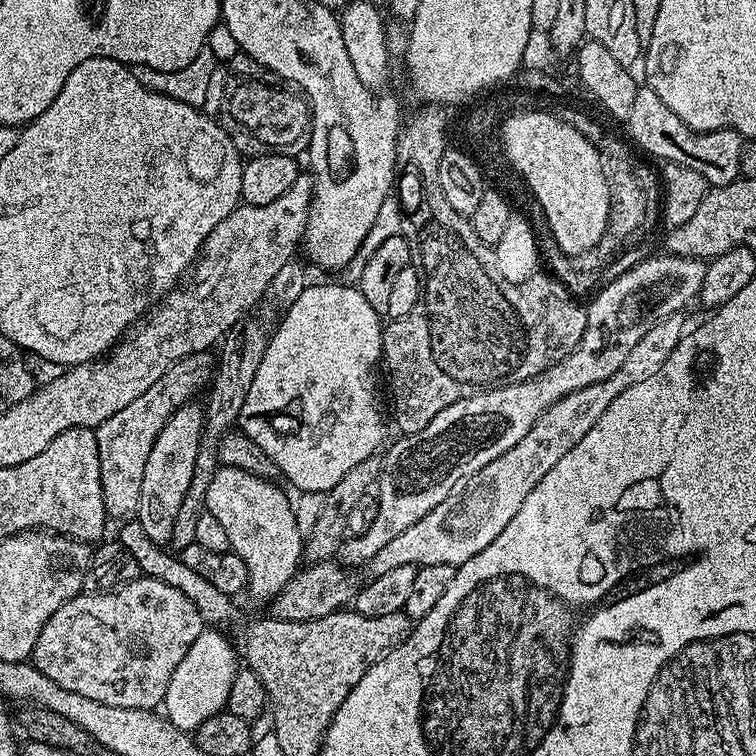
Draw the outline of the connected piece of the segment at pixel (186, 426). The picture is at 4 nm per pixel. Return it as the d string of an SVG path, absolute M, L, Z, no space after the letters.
M183 404L166 422L162 434L158 434L154 442L154 450L150 450L150 458L146 458L146 471L142 473L142 502L138 502L134 519L142 522L146 534L155 544L168 546L171 542L178 510L181 509L186 490L190 487L190 478L193 477L204 417L205 409L200 404Z

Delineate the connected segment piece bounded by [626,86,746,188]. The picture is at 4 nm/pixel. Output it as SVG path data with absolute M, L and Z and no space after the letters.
M637 87L634 94L634 107L630 109L626 121L628 132L632 135L631 143L641 153L649 152L650 155L657 156L660 162L681 164L690 166L690 170L698 170L698 174L702 174L702 178L706 178L708 185L713 188L724 187L728 183L739 180L742 176L740 159L746 143L745 137L735 128L695 132L687 124L689 121L683 115L680 117L670 105L668 100L658 98L658 94L654 94L652 88Z

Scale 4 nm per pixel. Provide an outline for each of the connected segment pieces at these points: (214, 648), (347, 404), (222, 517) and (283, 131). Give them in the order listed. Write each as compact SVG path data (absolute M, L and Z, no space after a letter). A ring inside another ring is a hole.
M206 630L198 634L198 638L194 638L194 646L186 650L186 658L178 662L178 670L174 670L170 678L170 686L166 686L163 715L189 734L195 733L211 716L217 716L228 706L230 686L238 671L238 652L228 645L227 638L220 632L223 631Z
M309 283L303 290L302 294L298 294L298 302L294 302L294 306L290 306L288 312L283 313L280 325L277 326L276 330L269 335L268 345L266 346L266 352L262 357L261 365L258 368L258 372L254 377L254 382L250 385L250 394L246 397L246 404L242 407L240 419L238 421L239 431L245 432L250 438L250 442L254 442L254 446L258 446L258 450L262 450L268 457L270 457L277 466L280 467L281 477L286 481L289 480L290 483L296 487L296 490L300 492L316 491L322 493L328 493L334 486L338 486L339 480L343 478L349 470L358 466L358 462L366 462L366 458L377 455L381 451L380 443L384 440L384 416L380 413L380 400L376 397L376 364L381 363L382 353L384 351L384 324L382 323L381 313L374 310L374 306L370 306L370 302L366 302L366 298L362 298L359 287L353 286L352 288L348 284L312 284Z
M220 466L214 474L214 480L210 484L209 493L206 494L207 511L222 522L226 529L226 535L230 537L230 549L237 552L246 562L248 570L247 591L253 592L258 599L264 602L271 601L273 596L277 596L296 573L302 567L302 557L304 555L304 540L298 530L298 523L295 521L293 512L293 501L286 493L280 489L279 483L271 480L263 480L254 474L248 474L246 470L237 468L225 468ZM210 498L238 498L238 502L210 502Z
M246 55L232 64L224 81L218 122L245 157L261 156L268 151L299 157L308 151L310 105L307 96L296 85L274 70Z

